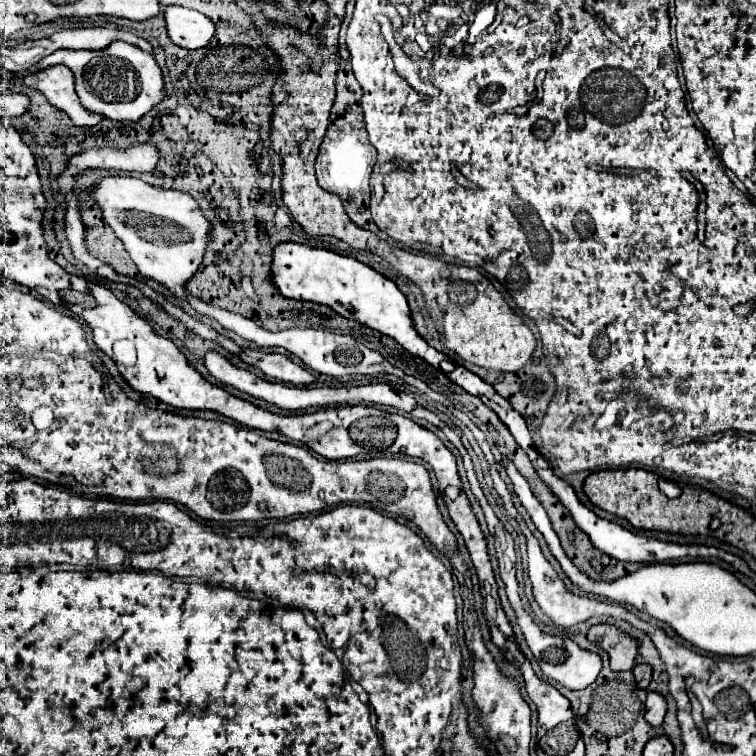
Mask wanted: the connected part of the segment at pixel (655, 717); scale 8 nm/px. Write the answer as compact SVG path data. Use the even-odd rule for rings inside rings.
M648 692L648 700L646 700L646 722L652 726L652 728L658 728L664 720L664 714L666 714L666 700L656 694L656 692Z

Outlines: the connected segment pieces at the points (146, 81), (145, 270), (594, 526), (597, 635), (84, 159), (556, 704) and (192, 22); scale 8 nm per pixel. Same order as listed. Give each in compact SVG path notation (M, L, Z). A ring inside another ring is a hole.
M116 40L114 44L90 52L90 50L58 50L50 56L46 66L64 64L74 72L76 92L80 102L88 112L106 116L110 120L132 120L138 122L146 112L150 112L164 96L162 70L152 54L146 54L138 46Z
M106 176L88 192L88 198L100 206L102 220L122 240L126 252L144 278L164 284L178 300L186 296L184 284L198 270L206 248L210 222L202 216L198 202L178 190L154 188L138 178Z
M562 482L562 484L550 484L550 490L552 490L554 496L564 504L564 508L570 512L572 520L576 522L576 526L590 538L592 546L594 546L596 550L600 550L600 552L604 552L604 554L608 554L608 556L620 560L620 562L656 564L656 562L666 562L666 560L686 558L686 556L690 556L690 558L700 558L700 560L714 556L714 558L720 558L720 560L732 564L738 572L750 574L750 568L746 566L746 562L744 562L742 558L738 558L738 556L734 556L734 554L728 554L728 552L724 552L724 550L706 548L706 546L680 546L680 544L672 544L672 542L660 542L660 540L654 540L654 538L638 536L638 534L634 534L634 532L630 532L630 530L626 530L626 528L622 528L622 526L618 526L618 524L614 524L614 522L602 520L602 518L598 518L592 510L588 510L588 508L576 498L574 490L572 490L568 484L564 484L564 482Z
M598 624L598 626L590 628L588 640L592 644L598 644L608 654L612 672L626 672L626 670L634 668L638 644L624 632L616 630L614 626L608 626L608 624Z
M144 142L130 148L86 148L80 154L72 156L64 168L64 172L58 176L62 196L76 198L72 194L74 176L80 174L86 168L114 168L122 172L152 172L158 162L158 150Z
M529 661L520 664L520 672L522 678L526 682L526 690L530 700L536 704L538 708L538 724L540 728L560 728L566 722L574 722L570 720L570 702L550 684L542 682Z
M164 8L164 22L170 40L188 50L204 48L214 36L214 22L190 8Z

